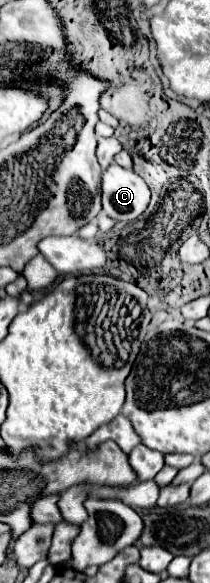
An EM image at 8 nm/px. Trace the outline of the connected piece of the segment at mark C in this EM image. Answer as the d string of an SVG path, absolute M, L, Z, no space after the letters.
M111 164L103 172L101 204L109 218L123 222L137 220L145 212L149 198L151 192L145 180L133 170L121 168L119 164Z

